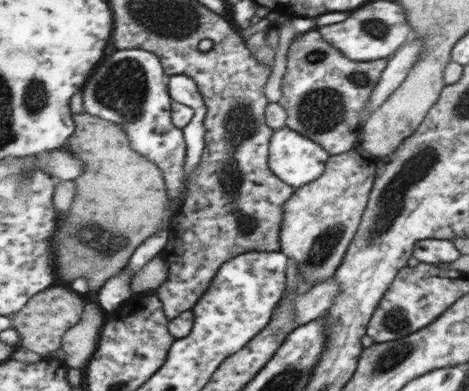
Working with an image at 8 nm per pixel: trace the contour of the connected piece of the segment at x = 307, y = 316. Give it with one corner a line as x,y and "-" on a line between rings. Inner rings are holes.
333,277
317,282
304,294
299,294
294,299
294,323
296,323
296,327
324,317
329,306
333,305
334,297
339,292
338,281

